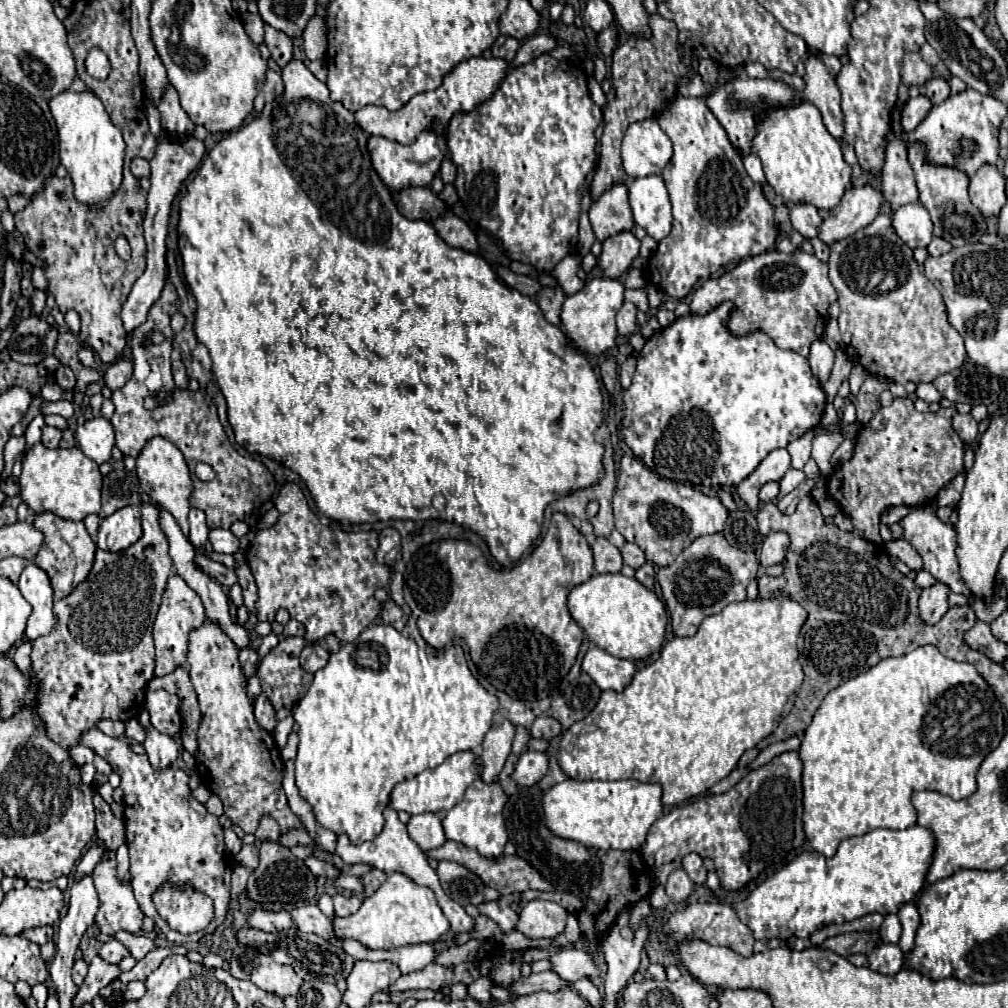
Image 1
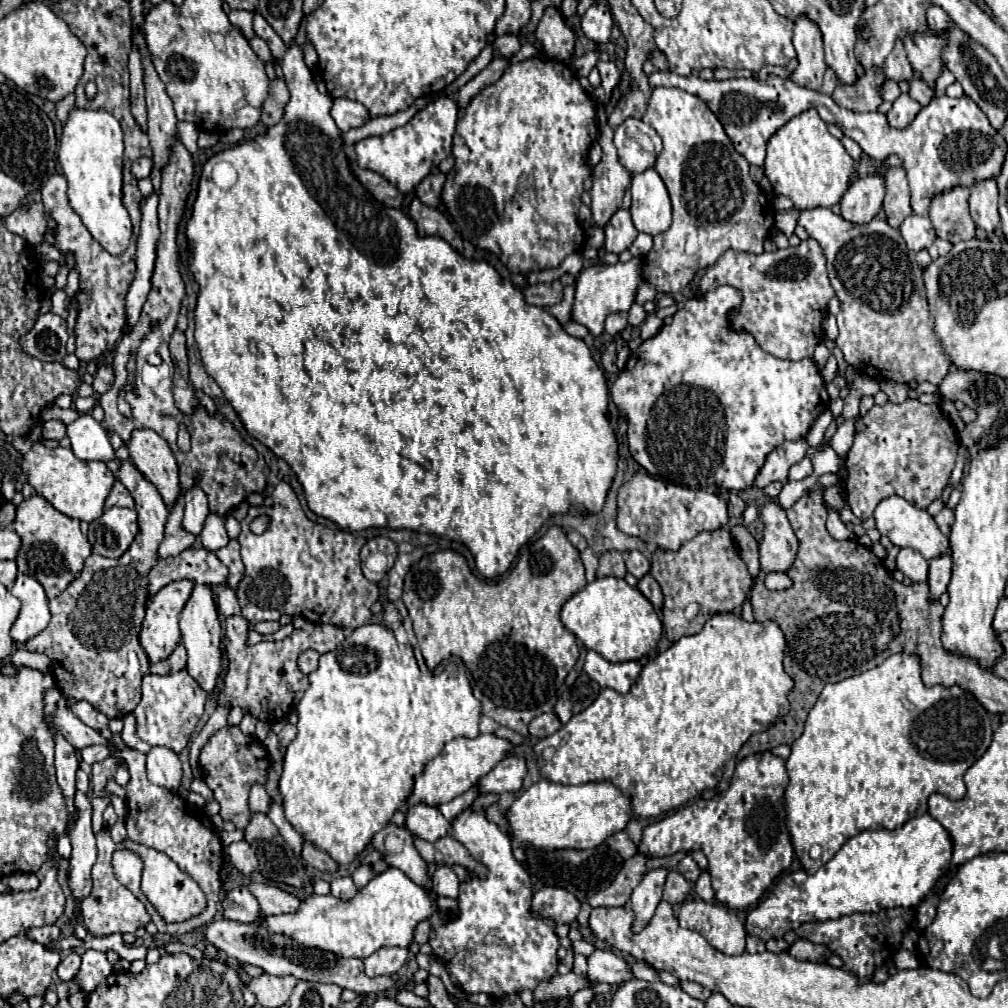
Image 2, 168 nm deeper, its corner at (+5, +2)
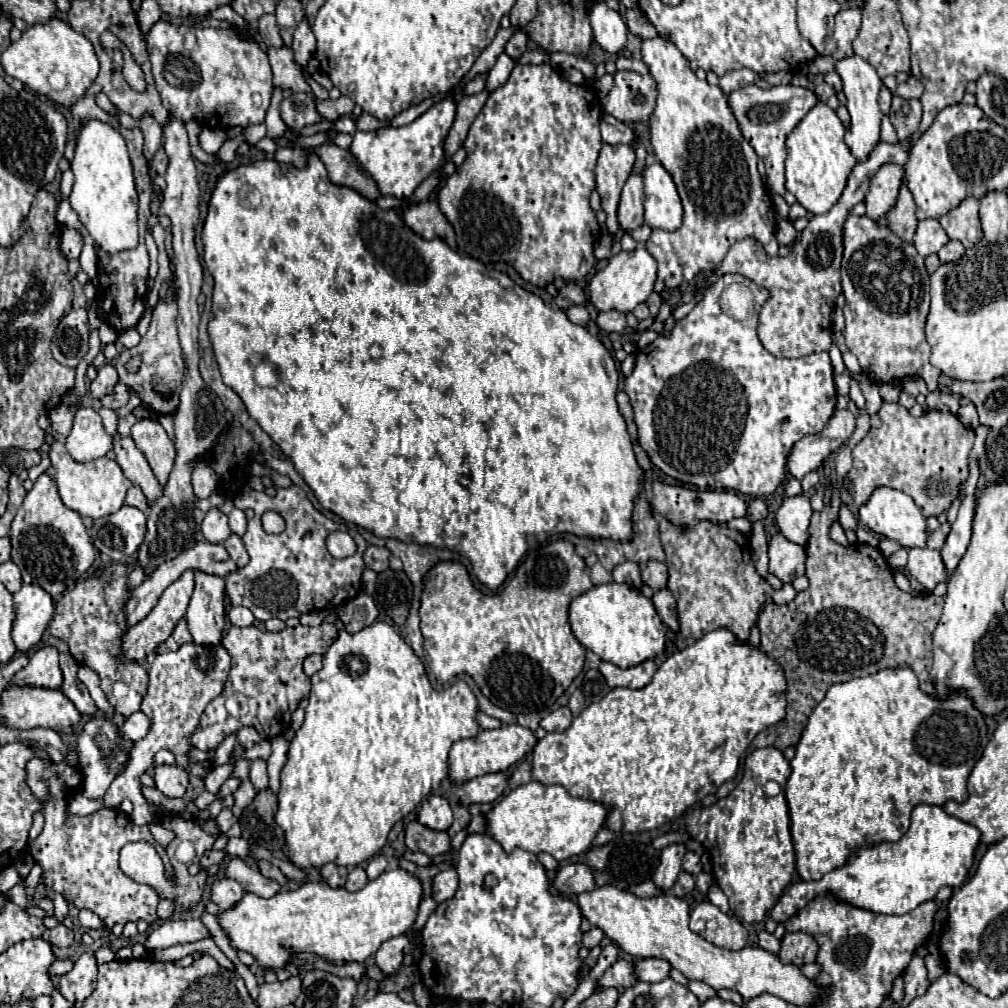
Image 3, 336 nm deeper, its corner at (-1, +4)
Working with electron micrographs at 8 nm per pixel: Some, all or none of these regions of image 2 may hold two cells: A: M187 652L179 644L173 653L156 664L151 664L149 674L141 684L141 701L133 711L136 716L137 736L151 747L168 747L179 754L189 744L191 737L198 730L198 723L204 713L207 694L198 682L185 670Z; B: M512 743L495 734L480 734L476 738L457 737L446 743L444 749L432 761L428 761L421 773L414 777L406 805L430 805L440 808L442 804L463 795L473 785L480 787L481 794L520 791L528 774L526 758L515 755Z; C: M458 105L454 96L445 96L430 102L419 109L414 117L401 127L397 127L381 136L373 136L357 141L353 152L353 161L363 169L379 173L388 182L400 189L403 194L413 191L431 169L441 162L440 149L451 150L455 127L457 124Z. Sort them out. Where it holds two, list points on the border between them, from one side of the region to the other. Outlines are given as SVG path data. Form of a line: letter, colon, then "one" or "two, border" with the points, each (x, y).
A: two, border (184, 670), (181, 669), (177, 672), (164, 674), (149, 674)
B: two, border (513, 752), (504, 756), (477, 783)
C: one

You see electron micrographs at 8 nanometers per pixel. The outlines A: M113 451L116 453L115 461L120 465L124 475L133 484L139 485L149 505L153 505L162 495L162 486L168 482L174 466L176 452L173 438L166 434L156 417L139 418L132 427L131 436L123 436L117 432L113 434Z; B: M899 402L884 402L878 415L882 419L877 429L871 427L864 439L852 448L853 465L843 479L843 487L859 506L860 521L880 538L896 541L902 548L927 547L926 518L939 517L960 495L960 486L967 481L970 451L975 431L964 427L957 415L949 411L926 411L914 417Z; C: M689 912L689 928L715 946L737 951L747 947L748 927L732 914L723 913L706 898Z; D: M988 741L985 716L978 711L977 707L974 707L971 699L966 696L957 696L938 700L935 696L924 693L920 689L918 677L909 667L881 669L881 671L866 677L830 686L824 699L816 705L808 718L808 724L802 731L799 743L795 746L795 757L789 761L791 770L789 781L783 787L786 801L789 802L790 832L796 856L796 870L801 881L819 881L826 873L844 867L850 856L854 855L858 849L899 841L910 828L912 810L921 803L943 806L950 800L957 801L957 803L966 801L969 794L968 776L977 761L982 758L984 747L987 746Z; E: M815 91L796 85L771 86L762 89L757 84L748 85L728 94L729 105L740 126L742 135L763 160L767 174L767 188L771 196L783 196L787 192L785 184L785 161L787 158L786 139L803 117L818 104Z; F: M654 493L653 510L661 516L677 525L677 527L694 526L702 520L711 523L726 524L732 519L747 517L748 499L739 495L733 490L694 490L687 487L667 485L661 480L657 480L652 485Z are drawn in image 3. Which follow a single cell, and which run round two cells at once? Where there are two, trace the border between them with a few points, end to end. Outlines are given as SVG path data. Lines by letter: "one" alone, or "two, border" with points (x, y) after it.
A: two, border (131, 436), (135, 446), (147, 461), (153, 475), (163, 485)
B: two, border (859, 506), (878, 486), (890, 486), (905, 492), (925, 518)
C: one
D: one
E: one
F: one

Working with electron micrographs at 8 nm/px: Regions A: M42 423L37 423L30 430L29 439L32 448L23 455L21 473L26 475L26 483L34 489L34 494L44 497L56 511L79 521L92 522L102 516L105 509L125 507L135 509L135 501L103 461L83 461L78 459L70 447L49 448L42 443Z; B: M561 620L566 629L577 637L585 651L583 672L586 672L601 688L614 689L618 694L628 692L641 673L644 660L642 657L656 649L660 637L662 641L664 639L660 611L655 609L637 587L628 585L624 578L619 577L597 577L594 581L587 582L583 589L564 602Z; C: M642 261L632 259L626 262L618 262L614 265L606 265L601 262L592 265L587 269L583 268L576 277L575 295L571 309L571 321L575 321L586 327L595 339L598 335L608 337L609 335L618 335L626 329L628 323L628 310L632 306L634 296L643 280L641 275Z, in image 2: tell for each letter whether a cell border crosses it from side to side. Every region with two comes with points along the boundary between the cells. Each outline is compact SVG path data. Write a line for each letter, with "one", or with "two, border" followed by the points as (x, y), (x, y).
A: two, border (116, 477), (104, 499), (103, 506), (105, 508)
B: two, border (585, 651), (587, 649), (595, 650), (611, 662), (635, 659), (641, 661)
C: two, border (626, 312), (624, 310), (612, 312), (604, 320), (603, 330), (605, 334)

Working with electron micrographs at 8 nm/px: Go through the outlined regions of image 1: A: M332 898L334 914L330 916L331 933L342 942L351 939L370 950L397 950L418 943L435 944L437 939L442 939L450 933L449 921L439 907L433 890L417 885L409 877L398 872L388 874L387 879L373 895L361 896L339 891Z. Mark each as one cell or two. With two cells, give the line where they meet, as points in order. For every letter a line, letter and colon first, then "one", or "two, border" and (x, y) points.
A: two, border (364, 896), (355, 912), (348, 915), (334, 914)

